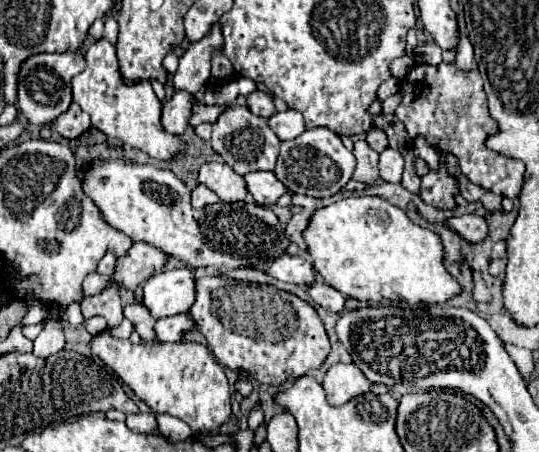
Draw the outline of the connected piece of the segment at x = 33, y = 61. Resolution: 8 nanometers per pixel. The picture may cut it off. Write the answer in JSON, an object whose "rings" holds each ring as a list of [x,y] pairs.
{"rings":[[[75,50],[75,52],[55,52],[55,54],[37,54],[37,56],[29,56],[29,60],[25,60],[21,64],[19,70],[19,90],[17,90],[17,106],[21,110],[21,114],[35,126],[45,126],[51,124],[59,114],[63,114],[69,104],[71,104],[71,78],[79,72],[85,70],[85,56],[83,50]]]}

